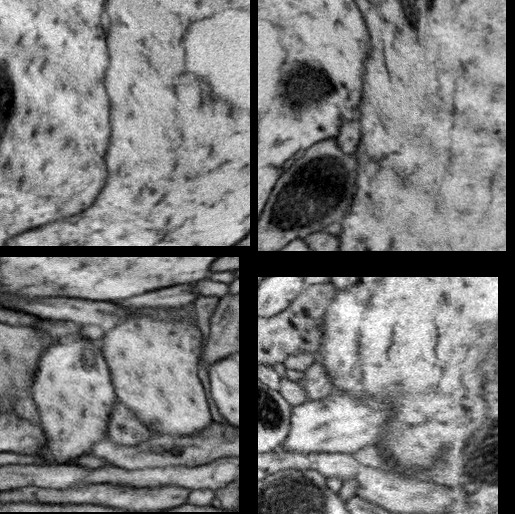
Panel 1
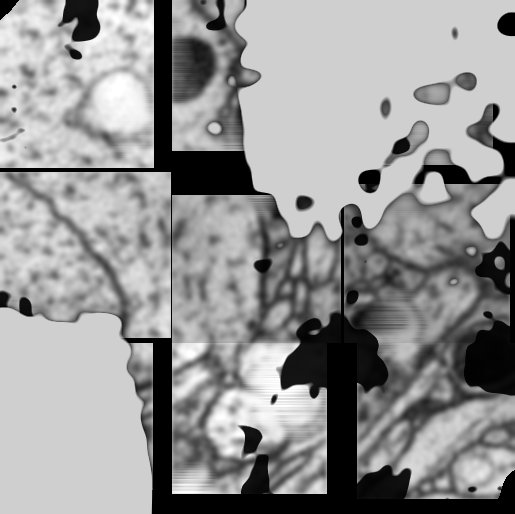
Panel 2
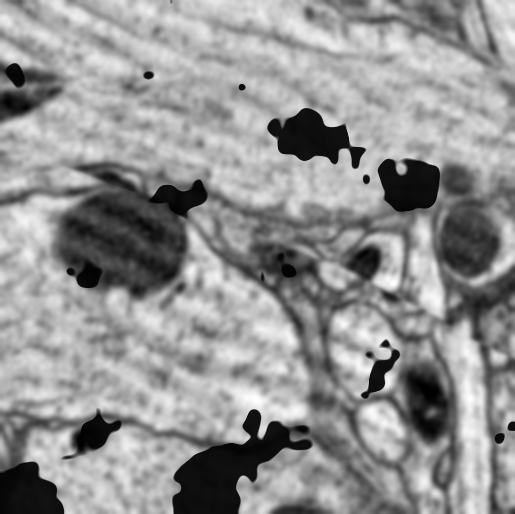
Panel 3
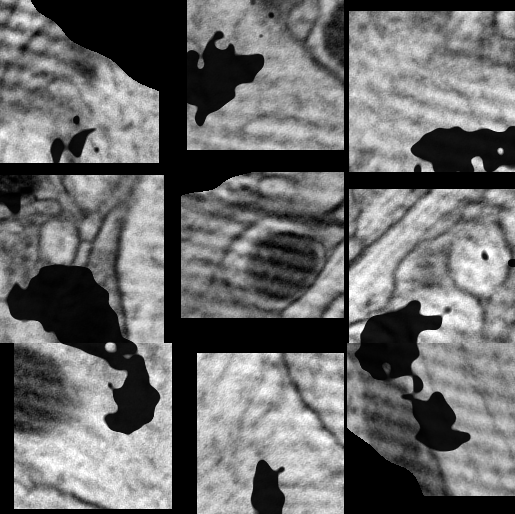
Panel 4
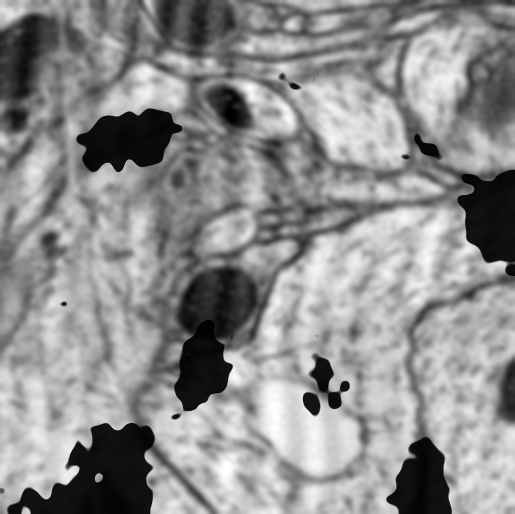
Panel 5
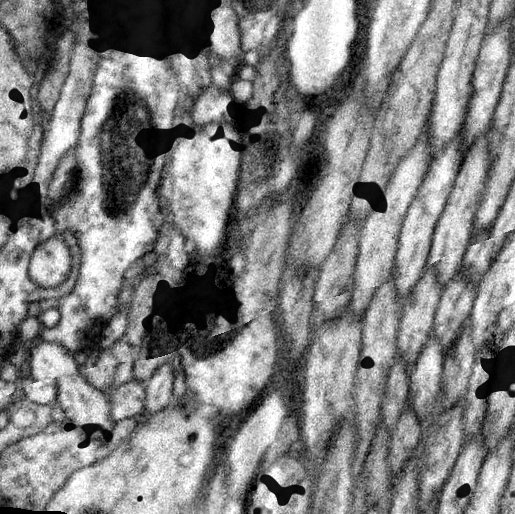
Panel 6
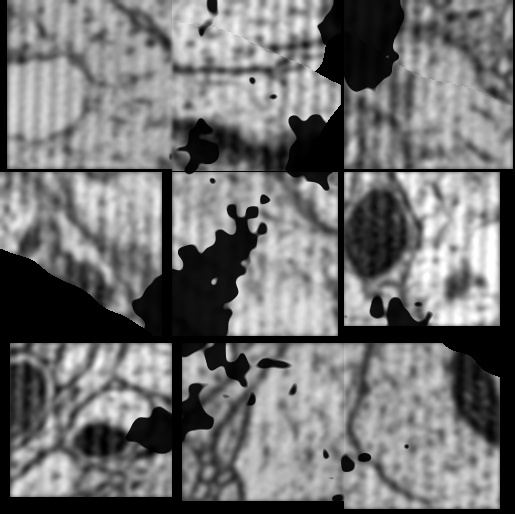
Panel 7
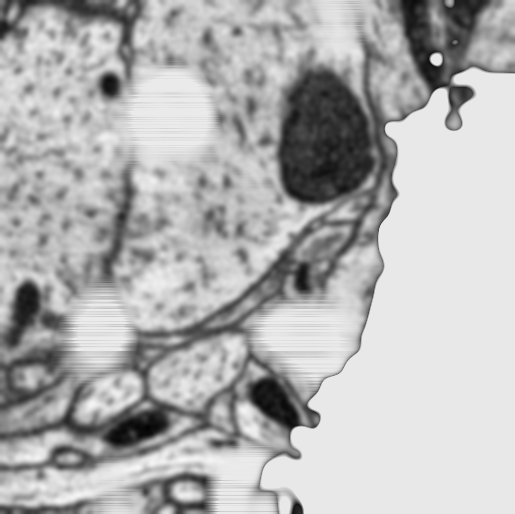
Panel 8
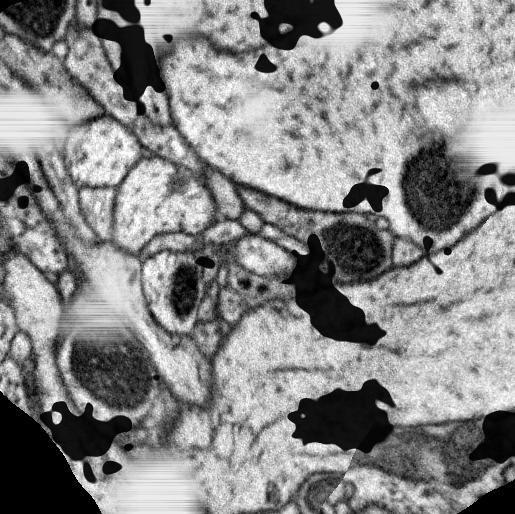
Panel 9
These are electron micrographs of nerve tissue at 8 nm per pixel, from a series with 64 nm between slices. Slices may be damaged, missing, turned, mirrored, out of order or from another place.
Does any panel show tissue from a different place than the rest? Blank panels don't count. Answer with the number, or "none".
6

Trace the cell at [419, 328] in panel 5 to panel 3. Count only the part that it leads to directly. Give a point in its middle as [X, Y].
[114, 507]

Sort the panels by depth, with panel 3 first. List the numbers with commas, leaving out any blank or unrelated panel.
3, 8, 4, 9, 2, 1, 7, 5

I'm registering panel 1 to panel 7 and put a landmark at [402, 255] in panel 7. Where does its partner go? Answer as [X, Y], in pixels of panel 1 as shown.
[314, 154]

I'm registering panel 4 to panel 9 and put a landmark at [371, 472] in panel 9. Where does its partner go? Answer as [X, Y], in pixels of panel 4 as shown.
[357, 385]

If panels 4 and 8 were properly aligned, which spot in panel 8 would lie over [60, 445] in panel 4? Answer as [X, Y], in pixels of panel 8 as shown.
[339, 68]

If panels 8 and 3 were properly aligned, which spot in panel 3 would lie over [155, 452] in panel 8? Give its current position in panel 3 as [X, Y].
[457, 381]

